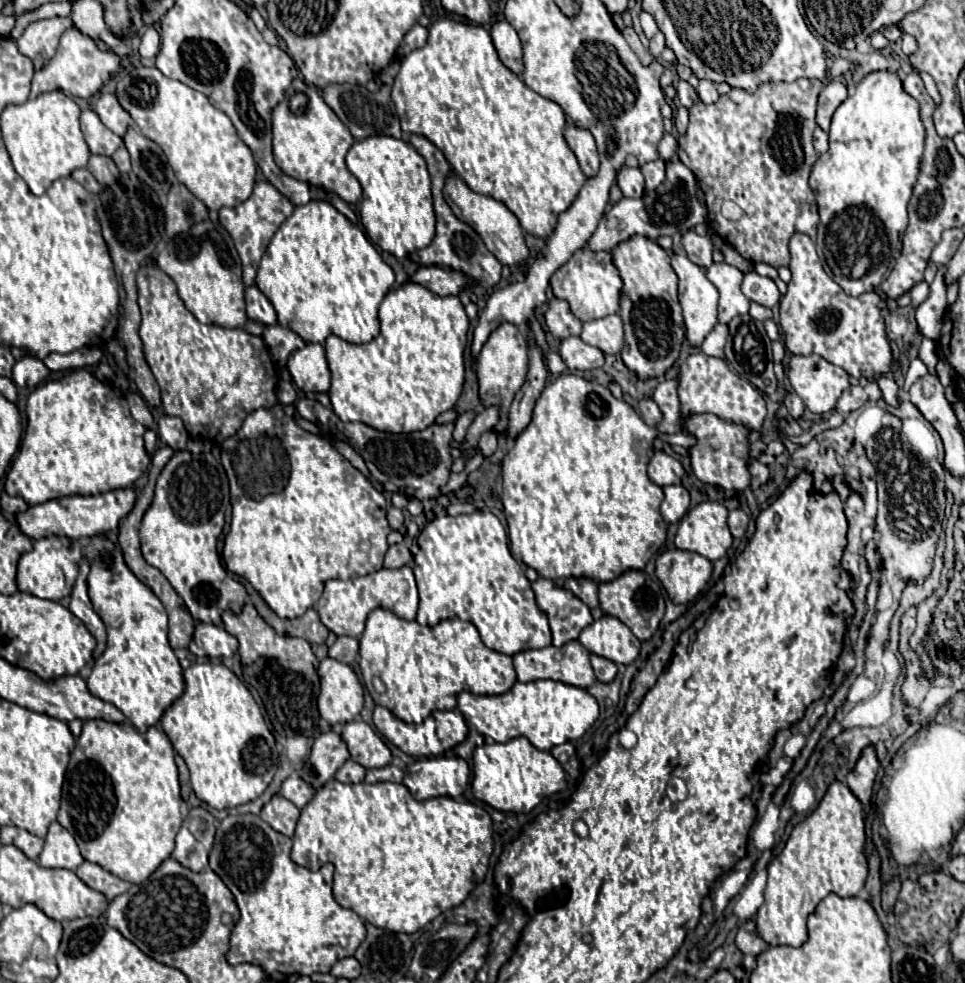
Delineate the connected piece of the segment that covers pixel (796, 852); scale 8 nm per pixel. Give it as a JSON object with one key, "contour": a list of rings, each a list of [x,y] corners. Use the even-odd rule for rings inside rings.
{"contour":[[[834,781],[820,805],[792,829],[782,853],[768,865],[764,903],[756,917],[758,935],[772,947],[804,945],[808,941],[806,919],[828,893],[856,897],[864,889],[868,877],[864,843],[862,803],[852,795],[848,785]]]}

